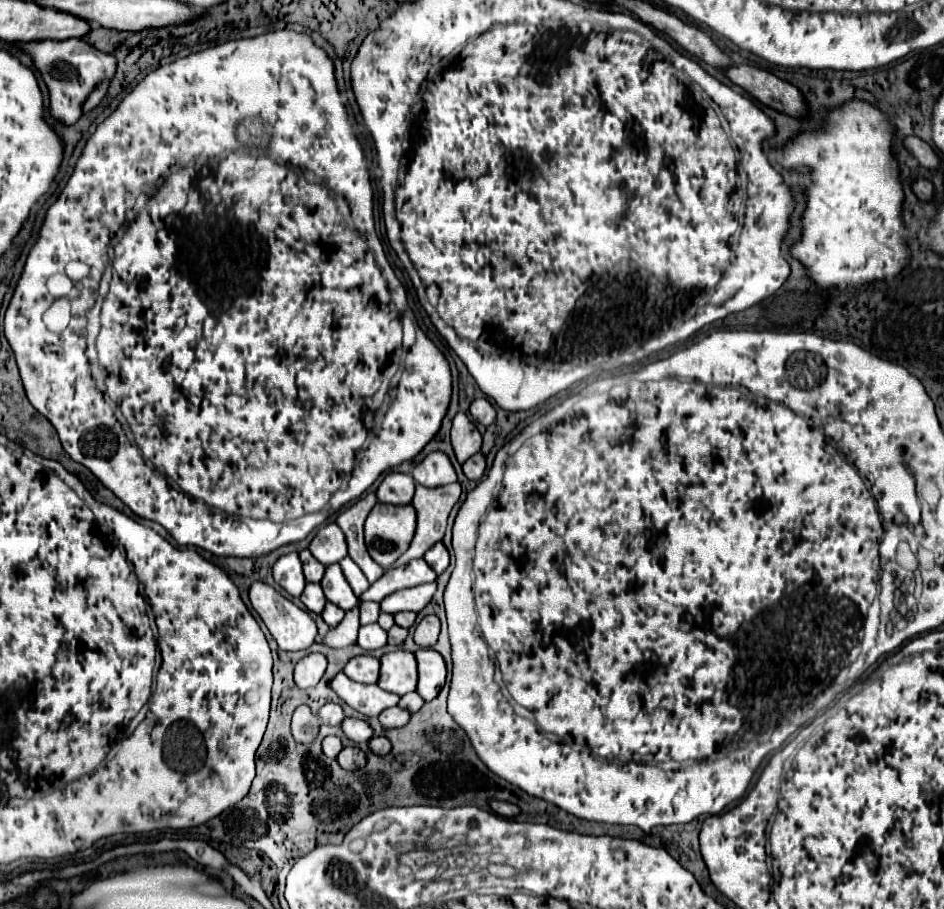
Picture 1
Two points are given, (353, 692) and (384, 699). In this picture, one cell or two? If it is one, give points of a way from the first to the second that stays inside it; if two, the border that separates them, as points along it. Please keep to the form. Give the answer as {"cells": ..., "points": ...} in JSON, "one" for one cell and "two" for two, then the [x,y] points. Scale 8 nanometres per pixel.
{"cells":"one","points":[[368,692]]}

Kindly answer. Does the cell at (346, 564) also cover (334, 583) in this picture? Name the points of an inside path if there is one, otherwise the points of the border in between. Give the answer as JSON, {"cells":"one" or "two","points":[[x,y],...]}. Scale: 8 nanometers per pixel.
{"cells":"two","points":[[339,564],[348,586],[351,586],[353,593],[359,598]]}

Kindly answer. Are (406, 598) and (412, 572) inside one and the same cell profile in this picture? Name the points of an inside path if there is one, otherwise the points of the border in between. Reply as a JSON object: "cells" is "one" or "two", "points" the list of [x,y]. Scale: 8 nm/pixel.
{"cells":"two","points":[[380,602],[385,597],[391,595],[391,593],[395,593],[395,591],[410,589],[417,587],[417,585],[436,581]]}

